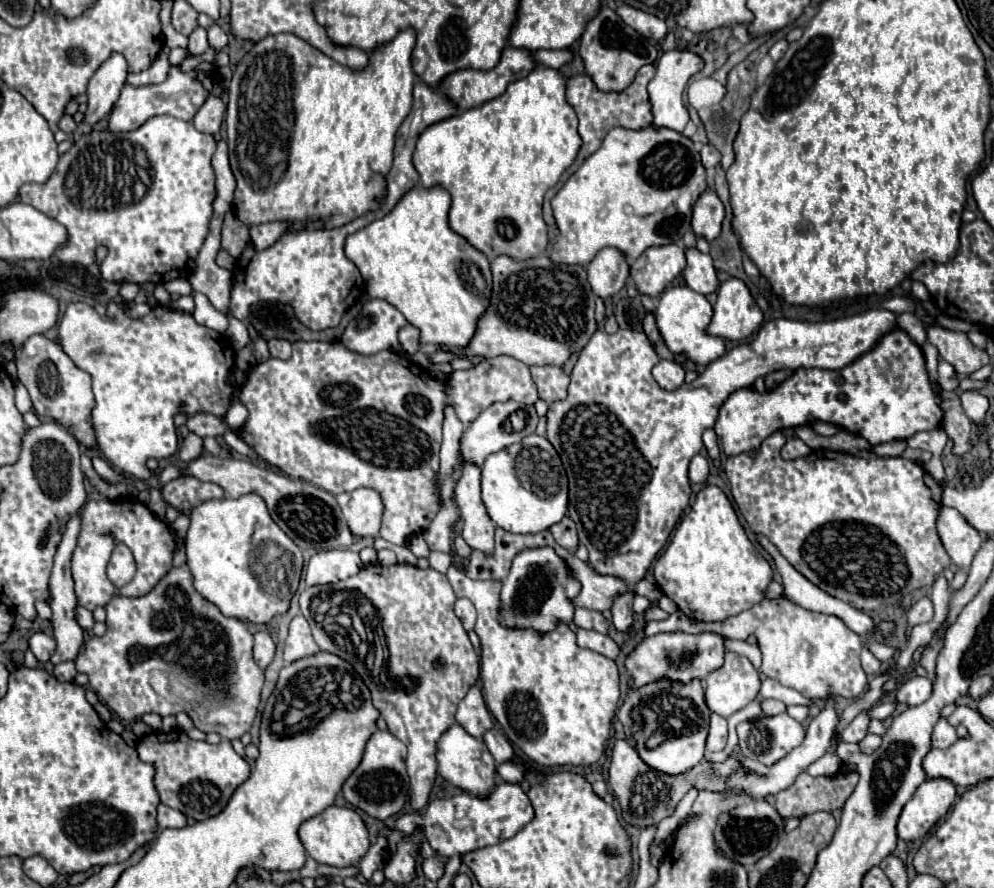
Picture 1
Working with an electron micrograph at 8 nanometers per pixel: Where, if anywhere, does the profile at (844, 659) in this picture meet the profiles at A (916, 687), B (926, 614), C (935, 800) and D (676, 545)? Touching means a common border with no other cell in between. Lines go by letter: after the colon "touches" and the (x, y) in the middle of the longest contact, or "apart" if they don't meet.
A: apart
B: apart
C: apart
D: touches (720, 620)

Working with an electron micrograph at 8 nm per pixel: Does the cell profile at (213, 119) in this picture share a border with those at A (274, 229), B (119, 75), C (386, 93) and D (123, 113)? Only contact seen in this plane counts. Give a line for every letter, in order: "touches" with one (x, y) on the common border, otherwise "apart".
A: apart
B: apart
C: touches (225, 114)
D: touches (200, 107)

